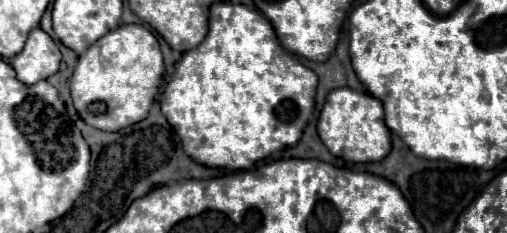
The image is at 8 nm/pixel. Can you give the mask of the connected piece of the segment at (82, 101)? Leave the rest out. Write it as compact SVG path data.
M140 24L120 26L102 36L80 56L80 62L70 78L74 108L86 124L98 130L122 130L148 116L162 82L162 74L164 62L156 36Z

